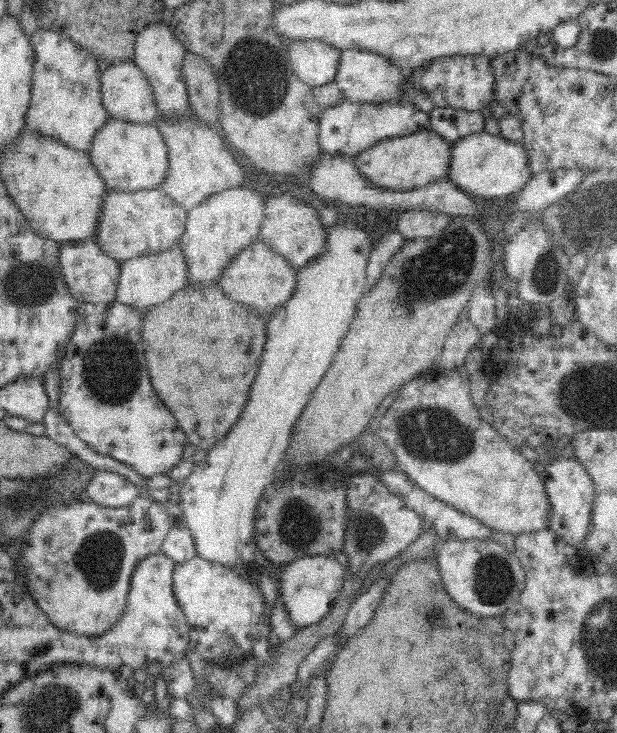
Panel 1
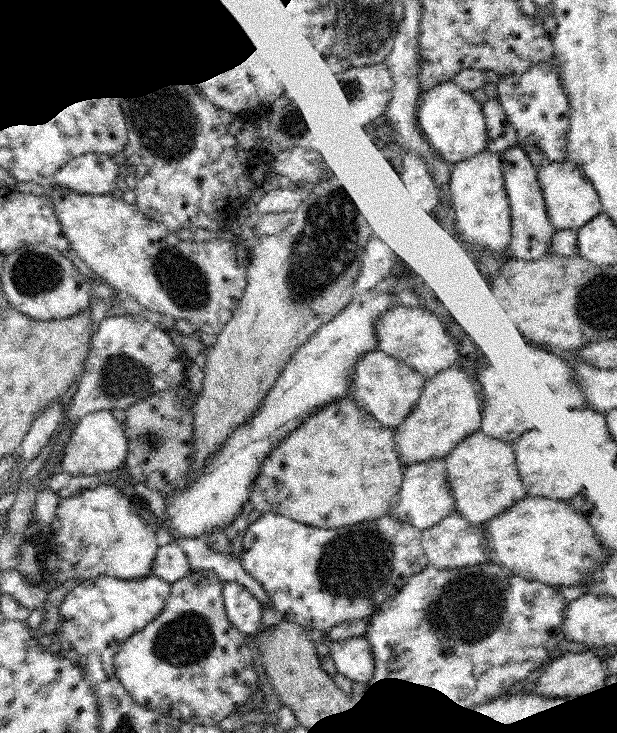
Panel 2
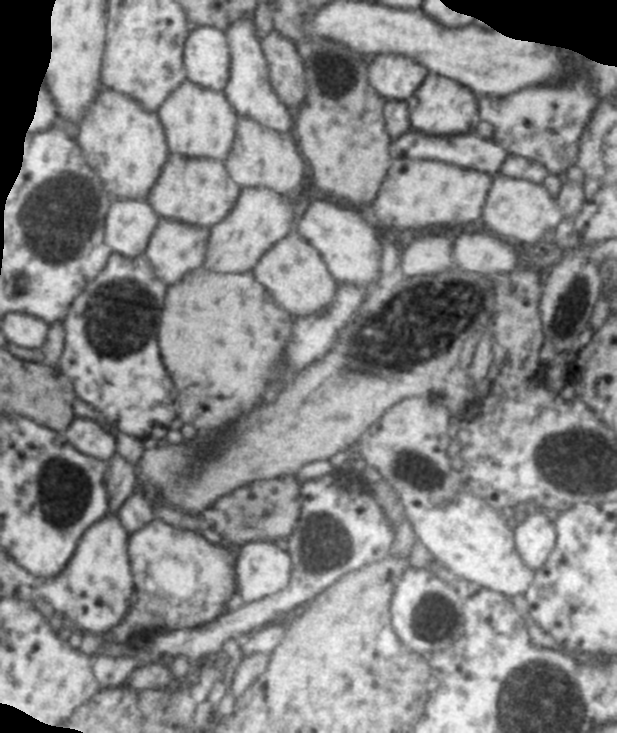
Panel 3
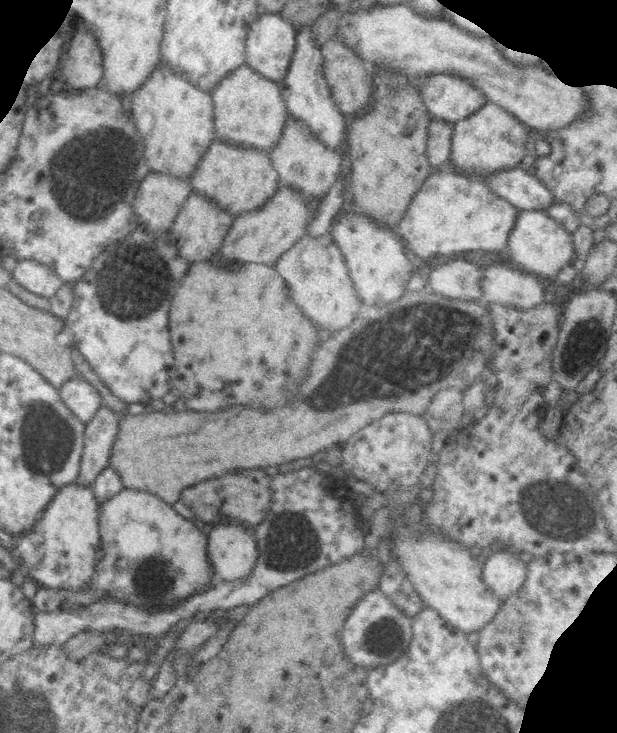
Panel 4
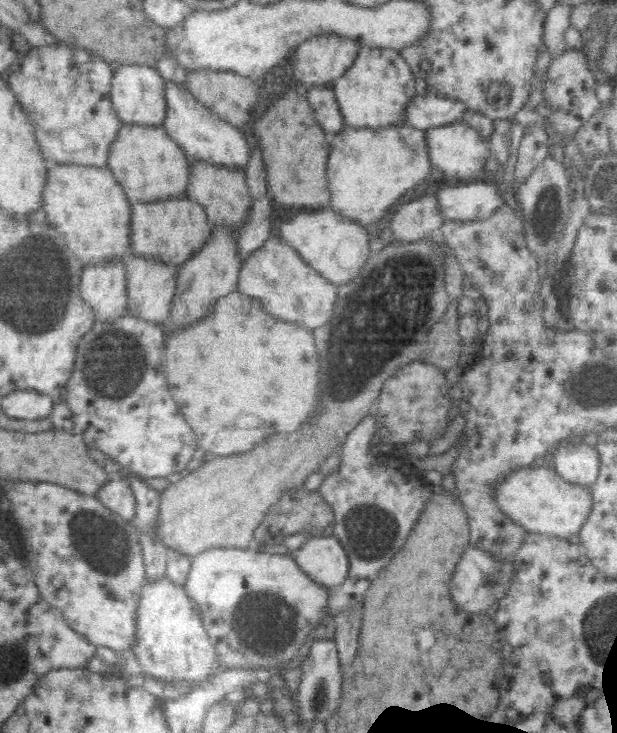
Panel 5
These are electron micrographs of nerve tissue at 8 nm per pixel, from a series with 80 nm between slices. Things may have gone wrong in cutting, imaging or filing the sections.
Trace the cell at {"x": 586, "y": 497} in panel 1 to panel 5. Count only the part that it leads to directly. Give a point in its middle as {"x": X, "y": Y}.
{"x": 579, "y": 465}

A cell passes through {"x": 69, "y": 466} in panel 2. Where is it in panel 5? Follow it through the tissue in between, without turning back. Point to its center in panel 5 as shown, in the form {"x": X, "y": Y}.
{"x": 322, "y": 558}

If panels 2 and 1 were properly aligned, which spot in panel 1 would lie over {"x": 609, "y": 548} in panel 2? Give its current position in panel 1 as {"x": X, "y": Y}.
{"x": 34, "y": 137}

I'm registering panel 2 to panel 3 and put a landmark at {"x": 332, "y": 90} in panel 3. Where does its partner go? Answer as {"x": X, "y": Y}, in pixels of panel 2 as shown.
{"x": 592, "y": 306}

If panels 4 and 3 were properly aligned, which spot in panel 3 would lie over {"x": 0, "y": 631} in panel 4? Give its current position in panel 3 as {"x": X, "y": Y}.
{"x": 55, "y": 684}

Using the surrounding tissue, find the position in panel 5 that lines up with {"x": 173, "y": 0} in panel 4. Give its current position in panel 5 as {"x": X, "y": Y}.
{"x": 27, "y": 95}

